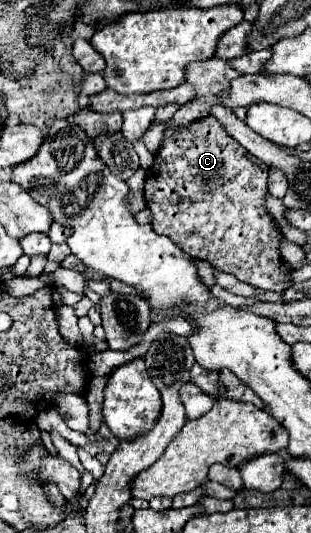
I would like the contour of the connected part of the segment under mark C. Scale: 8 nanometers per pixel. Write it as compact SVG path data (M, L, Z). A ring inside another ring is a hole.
M213 116L183 130L167 128L163 148L155 156L153 166L147 170L145 180L145 202L153 214L153 230L169 236L189 256L207 260L219 272L233 274L237 280L261 290L281 292L291 282L289 272L283 270L279 232L273 226L271 214L265 210L267 172L267 164L251 156Z

